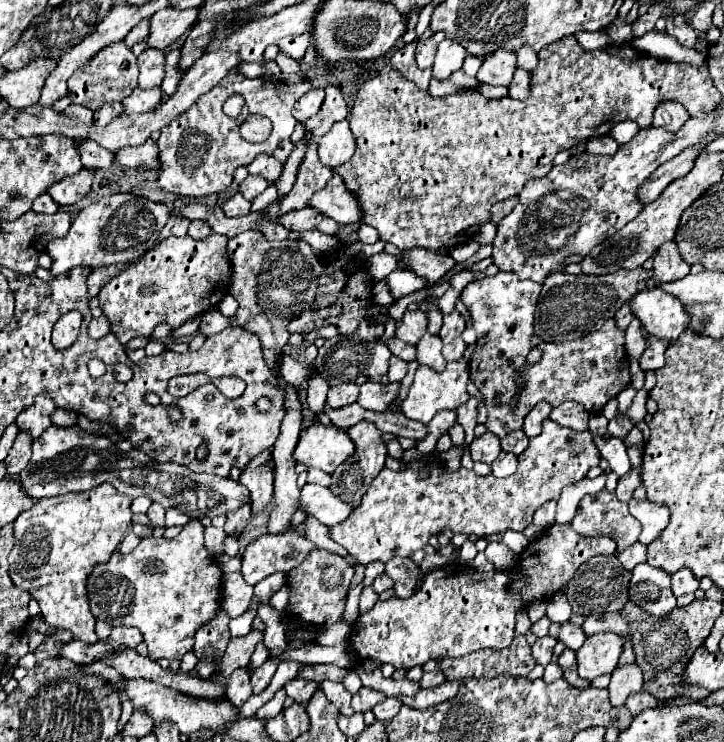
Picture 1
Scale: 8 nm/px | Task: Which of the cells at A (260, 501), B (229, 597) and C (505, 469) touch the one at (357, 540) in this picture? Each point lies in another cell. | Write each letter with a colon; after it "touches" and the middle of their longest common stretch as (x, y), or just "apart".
A: apart
B: apart
C: touches (510, 474)

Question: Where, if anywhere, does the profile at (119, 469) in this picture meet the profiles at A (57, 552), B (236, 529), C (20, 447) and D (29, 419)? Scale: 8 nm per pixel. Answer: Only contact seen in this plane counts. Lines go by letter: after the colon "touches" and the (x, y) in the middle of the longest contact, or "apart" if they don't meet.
A: touches (88, 490)
B: touches (238, 509)
C: touches (28, 460)
D: touches (44, 430)

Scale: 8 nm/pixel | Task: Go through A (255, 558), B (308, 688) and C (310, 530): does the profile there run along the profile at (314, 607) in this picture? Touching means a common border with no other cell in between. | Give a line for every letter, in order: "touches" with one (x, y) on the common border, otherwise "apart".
A: touches (303, 561)
B: apart
C: touches (331, 551)

